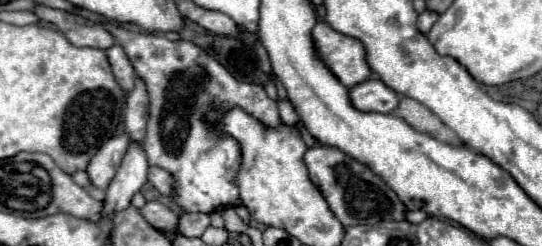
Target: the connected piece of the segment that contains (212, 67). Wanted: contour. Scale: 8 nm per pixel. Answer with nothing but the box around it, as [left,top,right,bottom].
[106,27,282,213]

